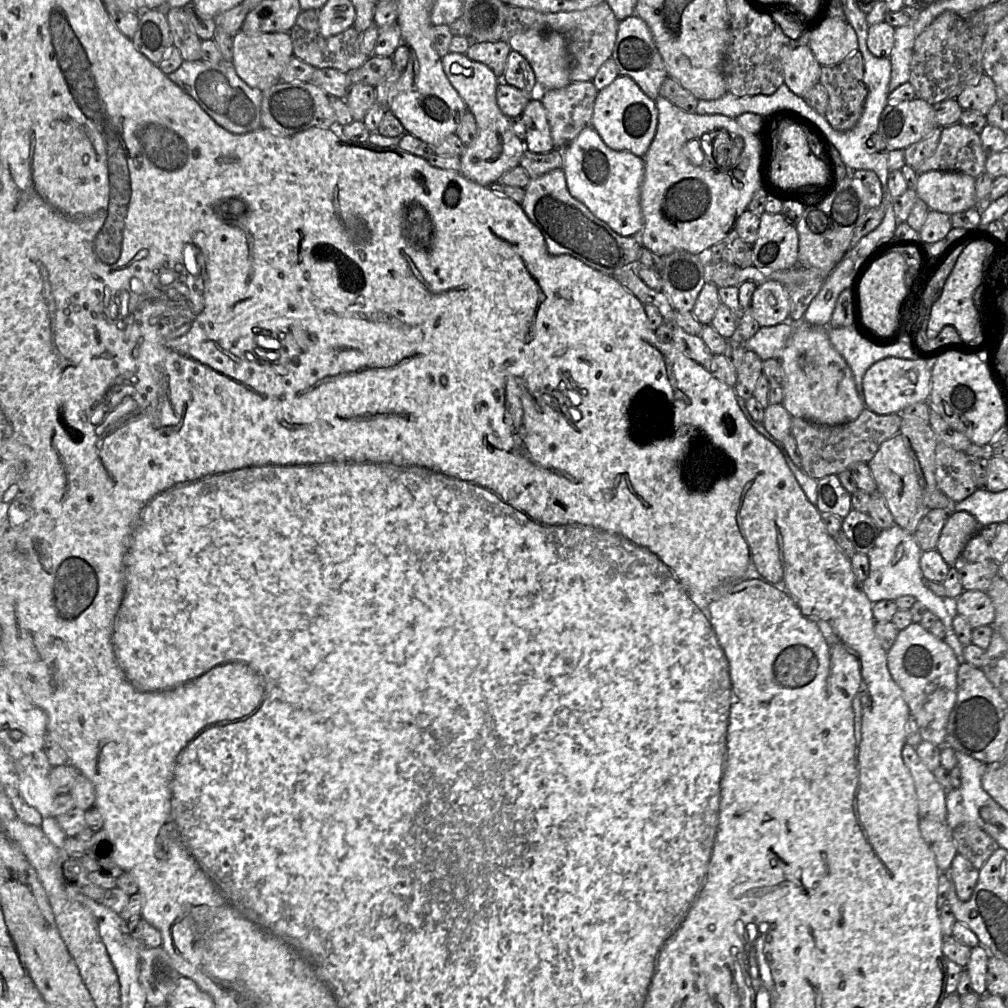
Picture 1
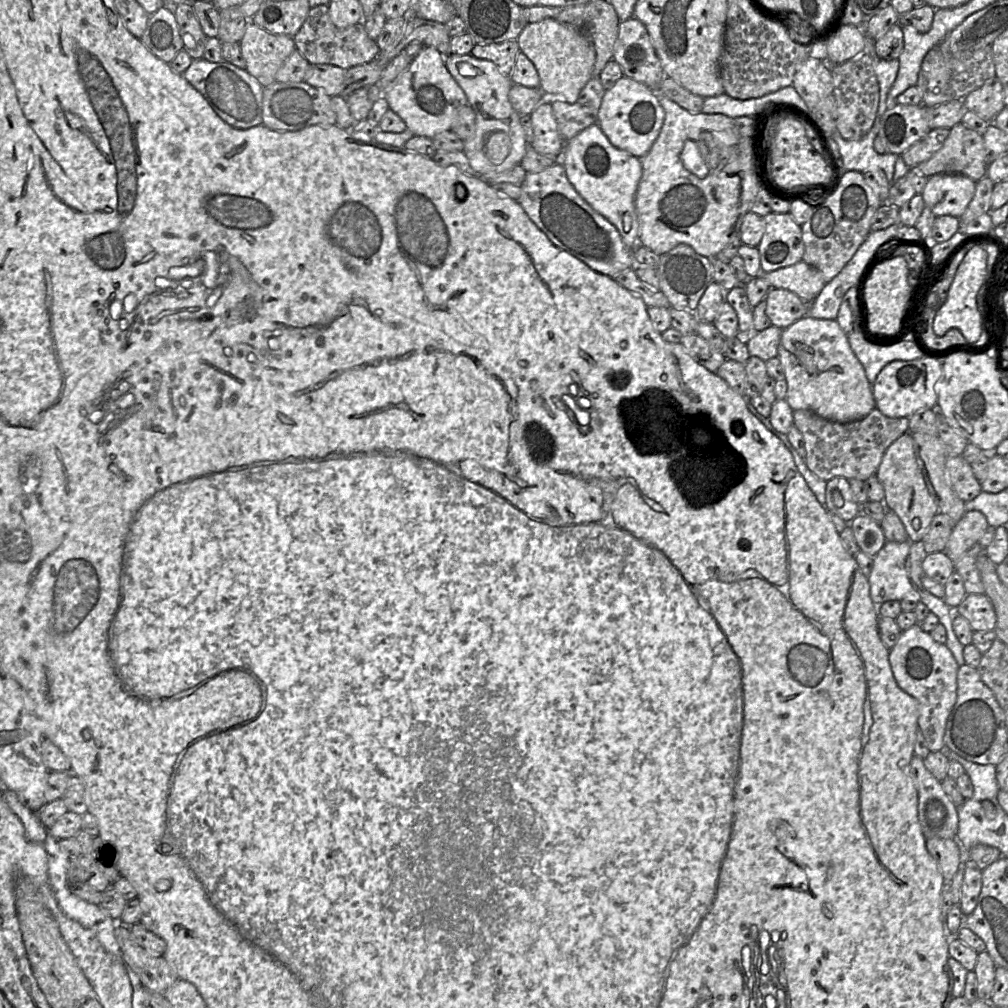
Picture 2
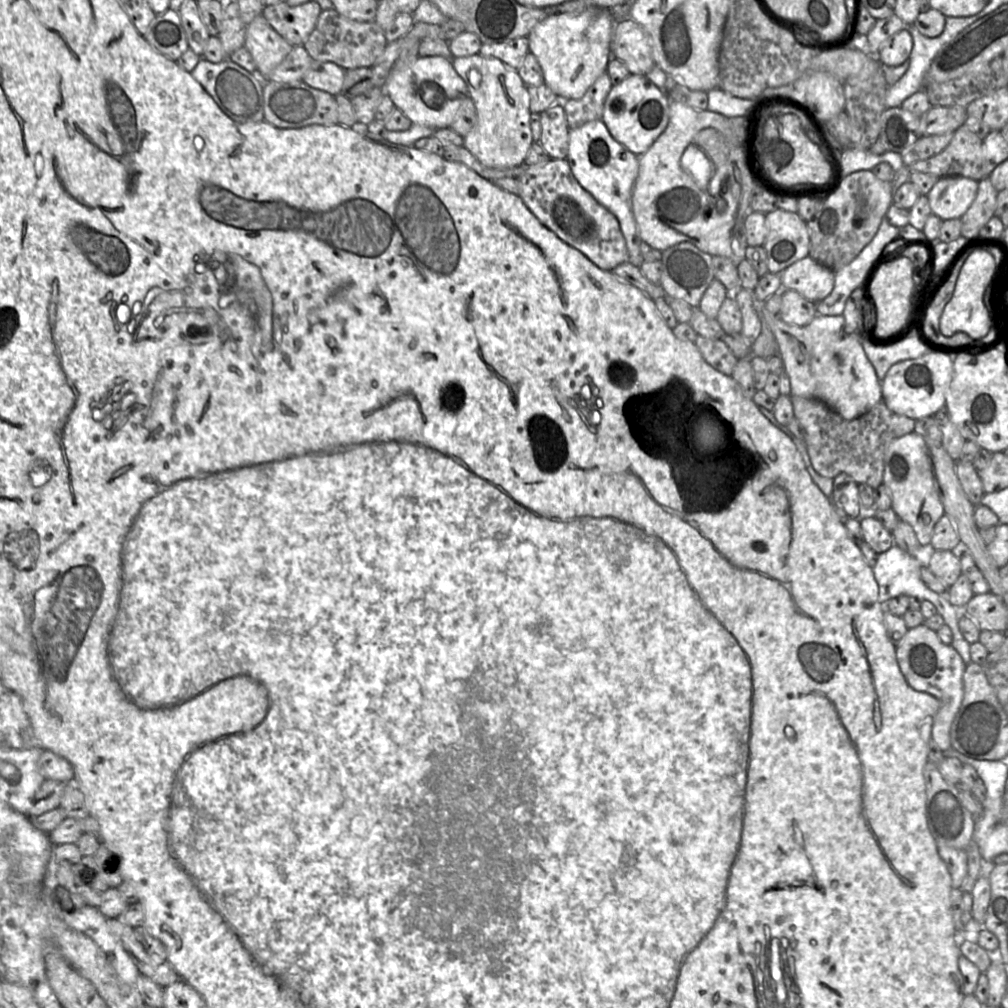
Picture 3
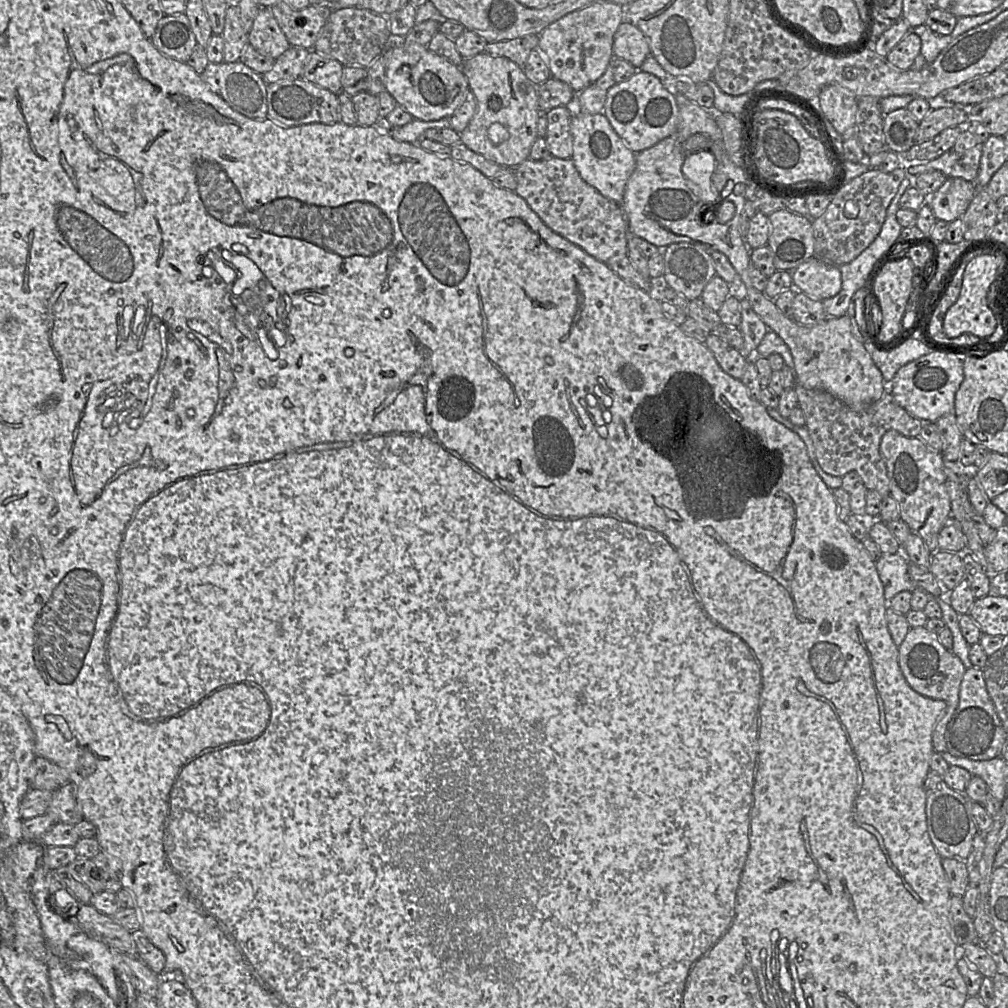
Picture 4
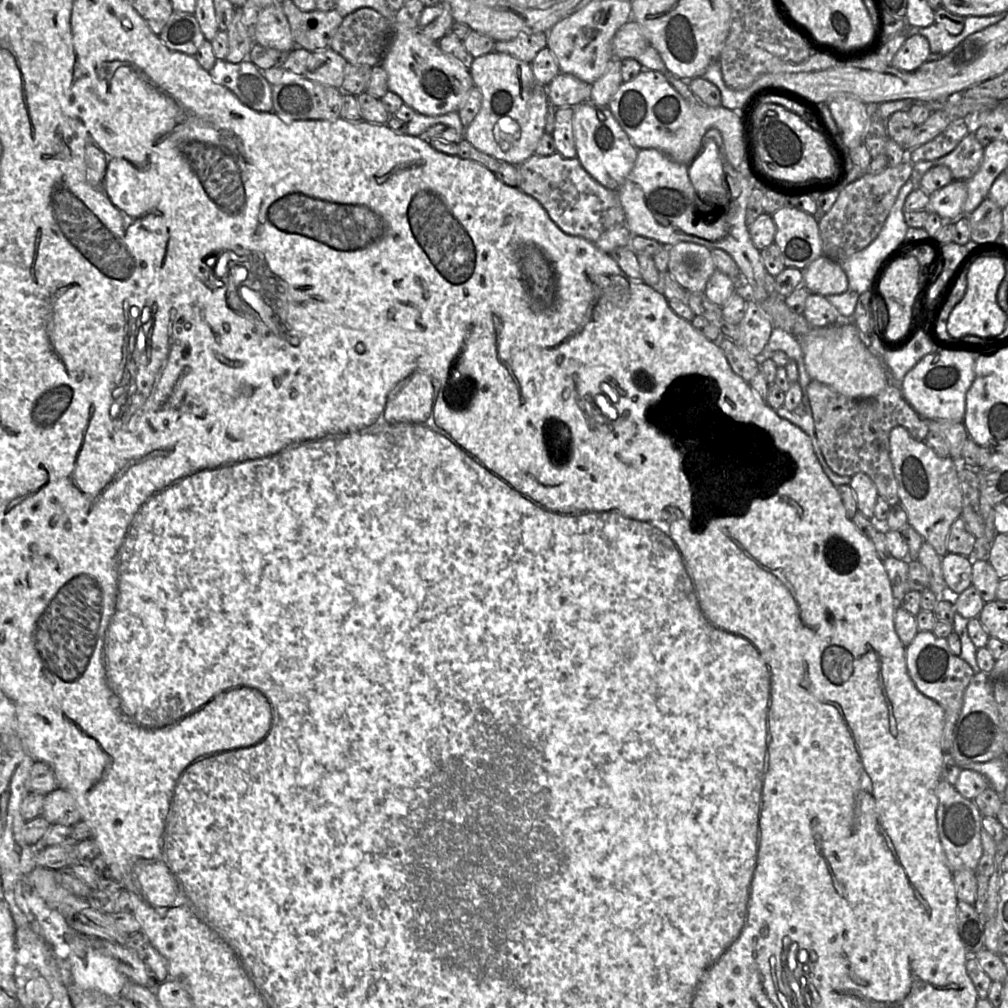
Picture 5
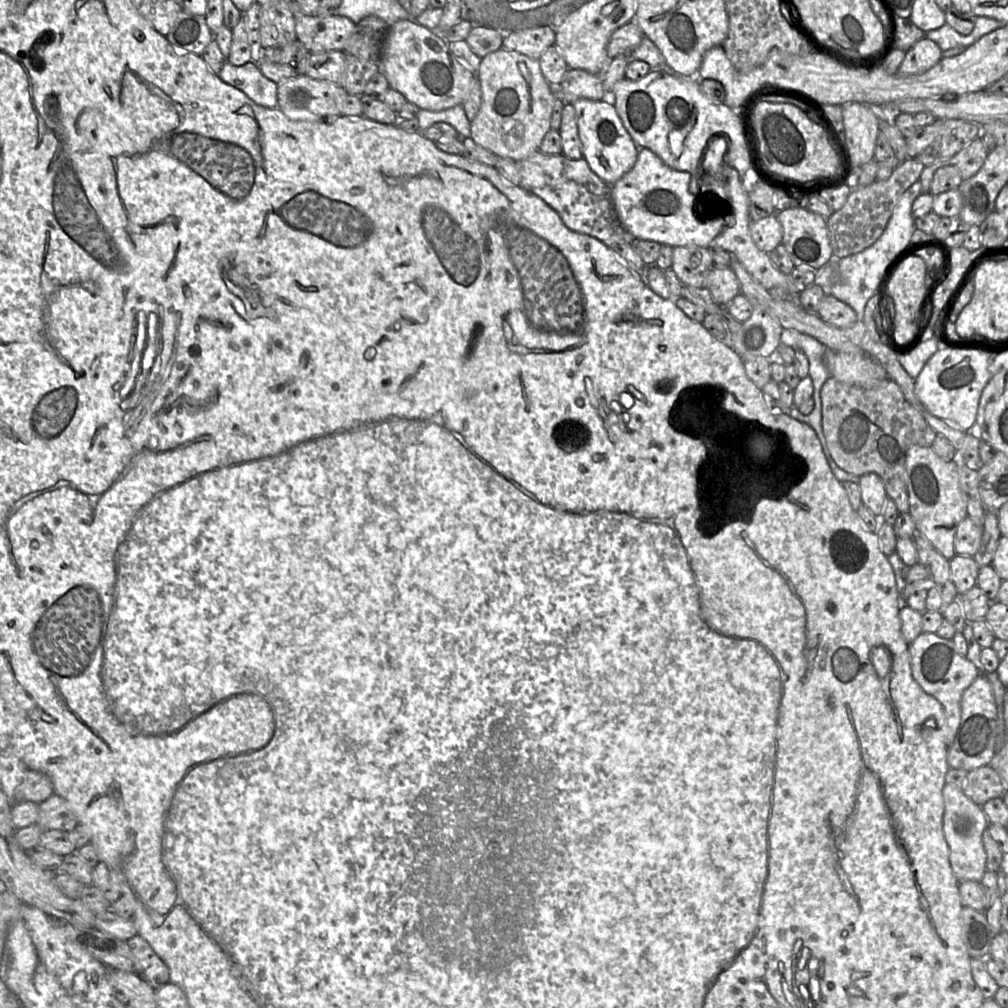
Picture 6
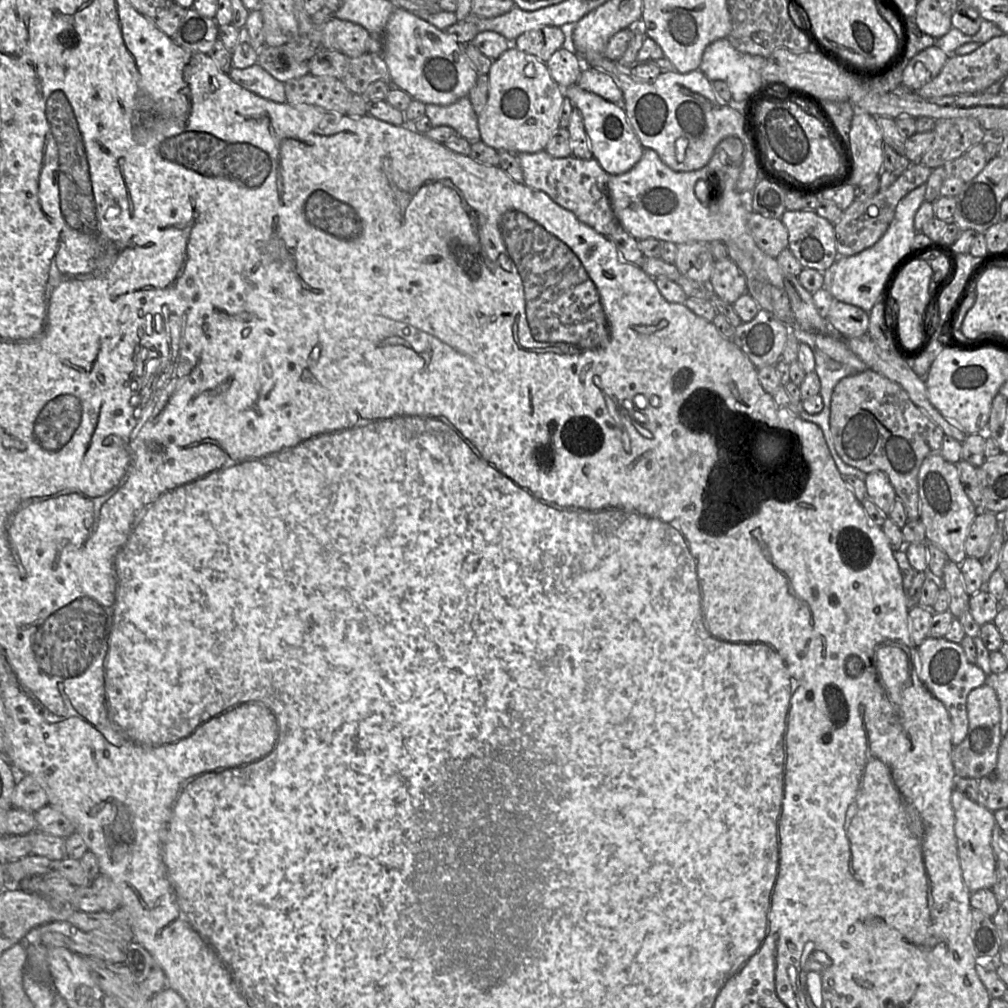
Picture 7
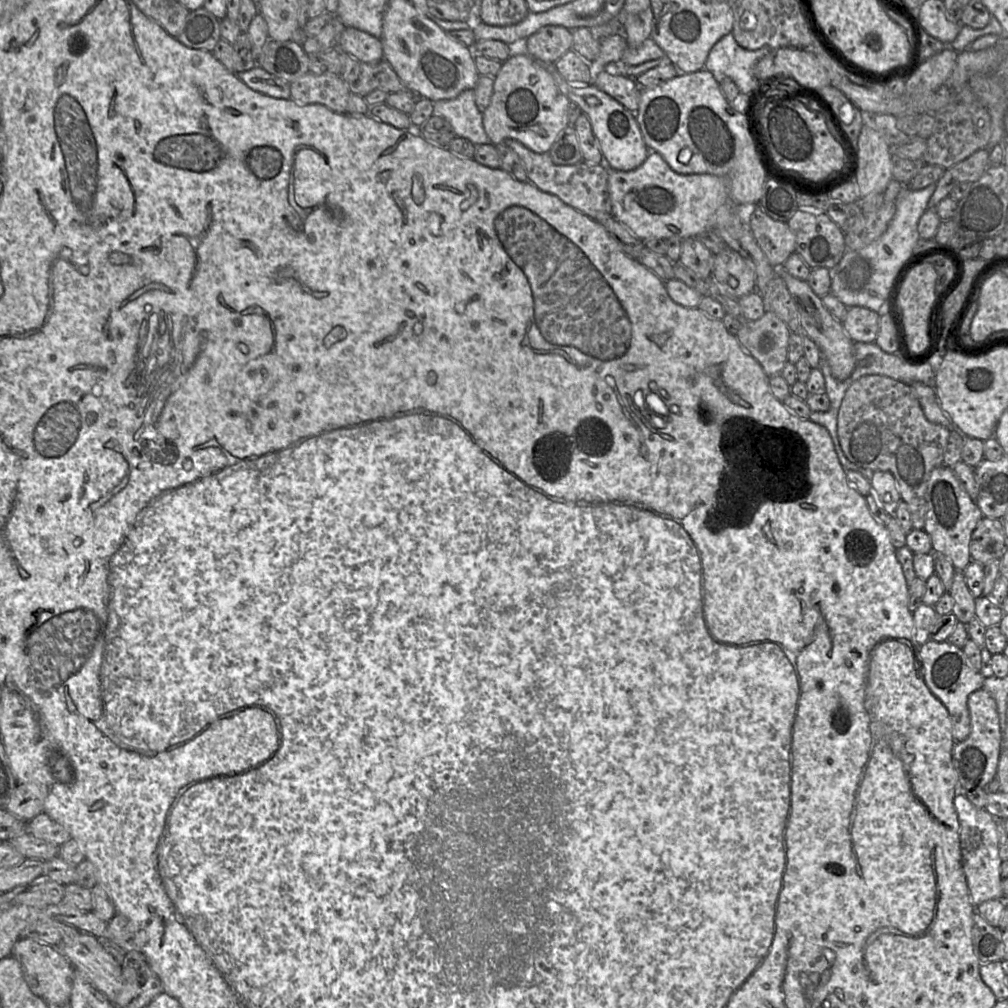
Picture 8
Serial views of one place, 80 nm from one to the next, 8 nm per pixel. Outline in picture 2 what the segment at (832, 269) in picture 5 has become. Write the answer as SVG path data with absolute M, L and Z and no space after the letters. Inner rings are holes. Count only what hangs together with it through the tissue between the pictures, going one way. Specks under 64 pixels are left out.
M804 261L757 277L763 277L772 288L792 291L806 303L812 302L827 283L820 271Z

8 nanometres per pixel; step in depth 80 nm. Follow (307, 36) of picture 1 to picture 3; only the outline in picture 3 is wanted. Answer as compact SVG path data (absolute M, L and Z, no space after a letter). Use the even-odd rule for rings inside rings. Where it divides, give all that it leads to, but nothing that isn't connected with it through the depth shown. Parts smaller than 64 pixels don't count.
M335 9L322 10L315 28L302 45L309 56L320 62L333 62L344 70L371 67L389 43L385 31L374 21L360 22L349 19Z

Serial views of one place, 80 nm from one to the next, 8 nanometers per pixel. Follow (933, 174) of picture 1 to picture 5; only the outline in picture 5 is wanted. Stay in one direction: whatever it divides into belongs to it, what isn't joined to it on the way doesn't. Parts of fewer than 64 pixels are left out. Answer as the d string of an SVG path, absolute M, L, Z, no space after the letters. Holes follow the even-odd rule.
M953 180L935 193L929 195L929 210L943 220L957 220L963 214L967 198L966 181Z

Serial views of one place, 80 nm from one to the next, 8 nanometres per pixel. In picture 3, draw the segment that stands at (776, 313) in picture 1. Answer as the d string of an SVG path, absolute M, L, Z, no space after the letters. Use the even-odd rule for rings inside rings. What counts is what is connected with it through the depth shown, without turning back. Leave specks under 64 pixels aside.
M794 290L782 294L779 318L787 324L796 326L808 325L818 315L816 303L804 298Z

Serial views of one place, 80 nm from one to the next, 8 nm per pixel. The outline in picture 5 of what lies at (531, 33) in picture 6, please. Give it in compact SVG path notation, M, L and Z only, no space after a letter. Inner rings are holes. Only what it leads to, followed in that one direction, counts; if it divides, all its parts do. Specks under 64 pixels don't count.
M547 32L519 35L512 40L496 41L494 51L507 53L516 59L531 64L538 52L547 47Z

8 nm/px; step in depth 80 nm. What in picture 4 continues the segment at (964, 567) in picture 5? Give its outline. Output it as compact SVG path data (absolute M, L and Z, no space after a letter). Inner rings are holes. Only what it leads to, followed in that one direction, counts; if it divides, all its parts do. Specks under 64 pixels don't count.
M933 551L929 569L946 591L965 579L963 559L956 553Z

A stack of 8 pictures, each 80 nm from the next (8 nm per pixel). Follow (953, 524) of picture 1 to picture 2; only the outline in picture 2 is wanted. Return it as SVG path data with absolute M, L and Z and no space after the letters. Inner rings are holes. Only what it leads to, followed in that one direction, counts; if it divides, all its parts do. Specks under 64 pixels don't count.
M967 511L964 516L955 523L949 537L945 554L956 563L959 558L977 545L979 539L989 526L986 516L980 511Z

